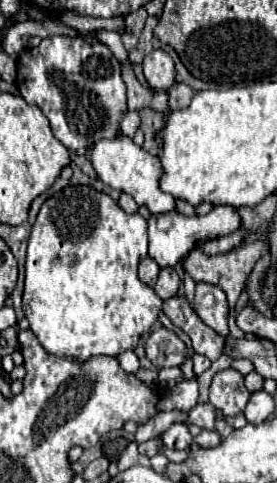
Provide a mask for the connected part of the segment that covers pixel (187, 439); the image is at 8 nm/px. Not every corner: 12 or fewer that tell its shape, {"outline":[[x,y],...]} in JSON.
{"outline":[[173,423],[161,439],[171,449],[189,449],[193,435],[185,423]]}

